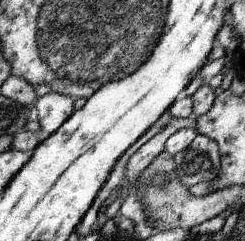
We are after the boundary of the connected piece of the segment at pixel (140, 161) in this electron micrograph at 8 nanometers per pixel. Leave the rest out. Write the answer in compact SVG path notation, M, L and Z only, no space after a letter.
M190 113L187 118L175 118L171 116L170 123L164 126L155 136L151 137L149 141L143 144L127 162L125 166L125 176L129 180L129 184L133 186L133 182L137 180L137 176L150 166L151 162L155 160L164 151L165 141L178 130L182 128L197 128L195 124L196 116Z

